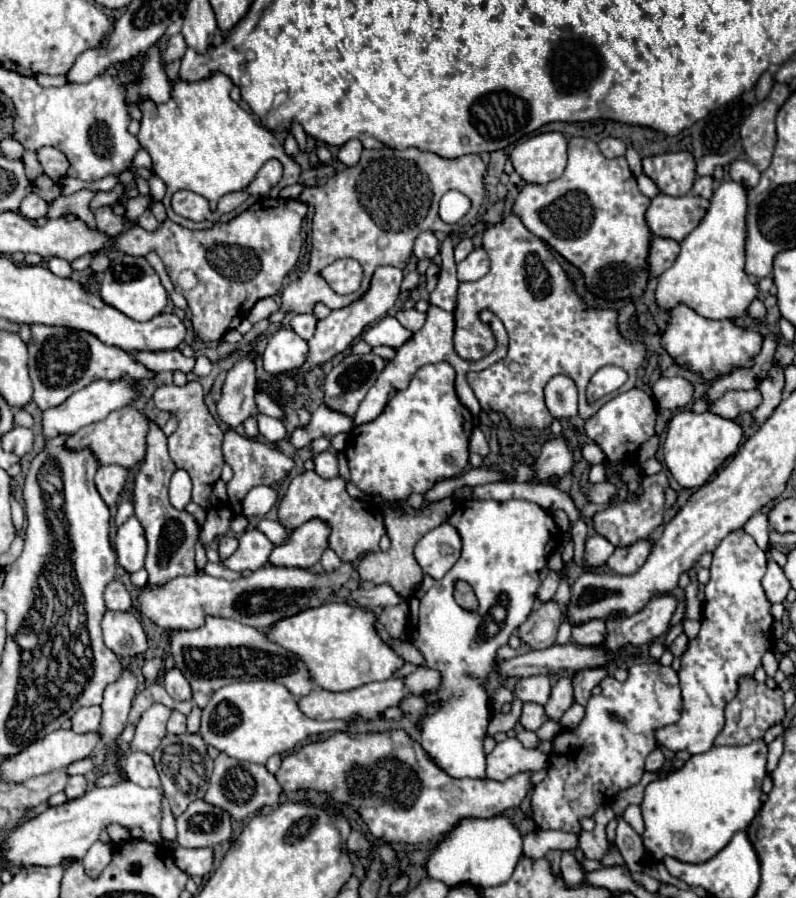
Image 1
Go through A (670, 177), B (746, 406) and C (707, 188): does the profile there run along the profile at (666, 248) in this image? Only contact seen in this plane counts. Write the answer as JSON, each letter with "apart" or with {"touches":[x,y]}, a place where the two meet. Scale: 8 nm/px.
{"A":"apart","B":"apart","C":"apart"}

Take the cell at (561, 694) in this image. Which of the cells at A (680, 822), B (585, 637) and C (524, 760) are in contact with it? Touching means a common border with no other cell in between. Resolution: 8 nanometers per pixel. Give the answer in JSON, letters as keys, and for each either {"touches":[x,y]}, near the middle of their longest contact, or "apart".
{"A":"apart","B":"apart","C":"apart"}

